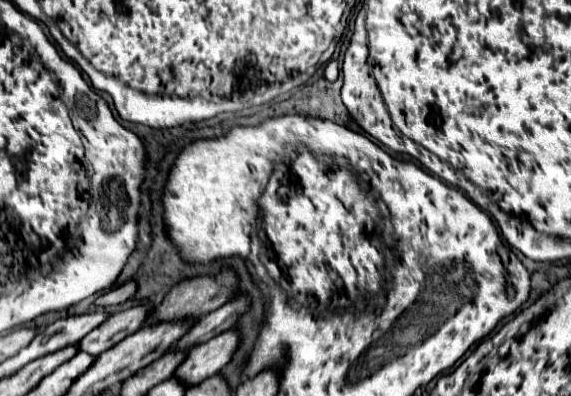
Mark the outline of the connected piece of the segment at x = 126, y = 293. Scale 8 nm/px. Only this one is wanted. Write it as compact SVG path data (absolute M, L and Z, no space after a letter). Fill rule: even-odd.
M129 279L127 283L123 283L123 285L119 285L119 287L115 287L115 289L107 291L105 295L101 295L101 297L97 299L97 305L123 303L123 301L131 299L131 297L135 295L135 291L137 291L137 281L135 281L135 279Z

